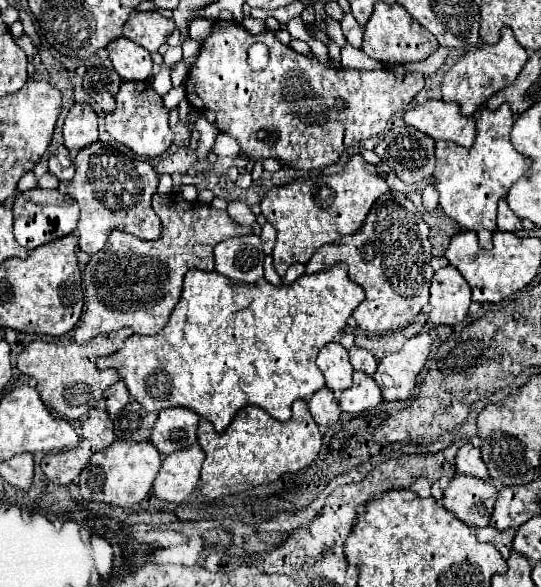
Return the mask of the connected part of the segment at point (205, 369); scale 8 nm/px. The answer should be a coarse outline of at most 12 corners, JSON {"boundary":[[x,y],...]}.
{"boundary":[[343,262],[291,286],[191,268],[165,328],[97,358],[147,412],[223,432],[325,386],[363,298]]}

